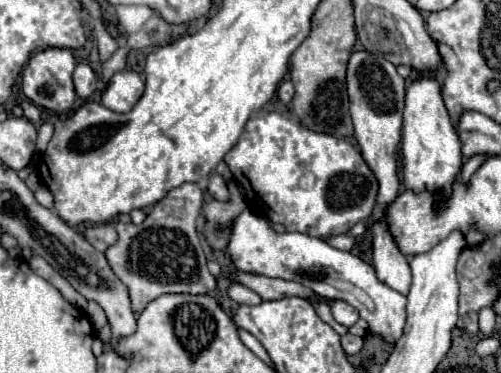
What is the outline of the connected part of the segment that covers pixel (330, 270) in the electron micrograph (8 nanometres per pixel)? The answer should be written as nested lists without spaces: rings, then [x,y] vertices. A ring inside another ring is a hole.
[[[243,211],[237,217],[227,251],[233,265],[241,271],[297,281],[329,301],[343,299],[351,303],[369,323],[369,331],[387,343],[397,343],[403,335],[407,297],[381,283],[373,267],[349,251],[339,251],[323,239],[305,233],[275,233],[263,215],[253,211]]]

